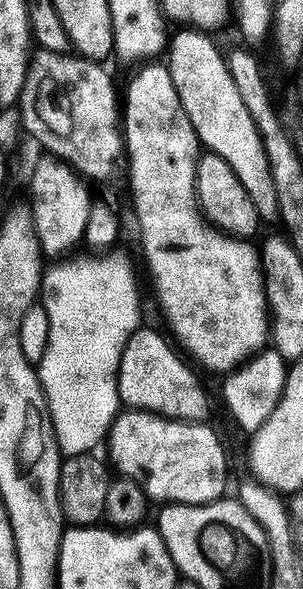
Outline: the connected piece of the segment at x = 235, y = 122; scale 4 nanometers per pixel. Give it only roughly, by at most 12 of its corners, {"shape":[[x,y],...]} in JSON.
{"shape":[[207,31],[166,63],[201,145],[230,166],[261,221],[278,217],[266,150]]}

